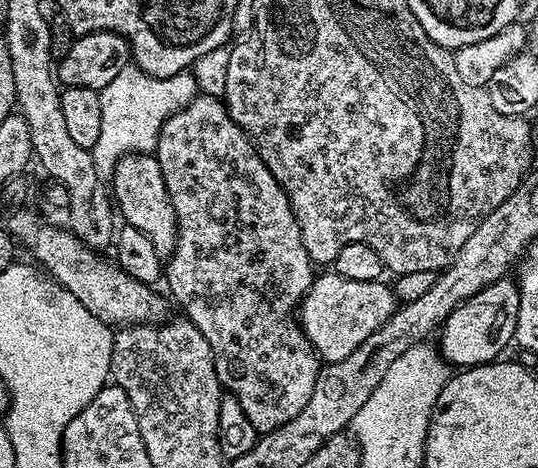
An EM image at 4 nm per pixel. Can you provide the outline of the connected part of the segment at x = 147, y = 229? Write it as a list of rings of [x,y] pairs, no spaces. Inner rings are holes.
[[[153,153],[122,155],[114,165],[114,173],[109,175],[108,186],[121,221],[132,228],[140,228],[140,232],[148,236],[152,248],[156,248],[156,256],[169,260],[176,248],[178,221],[157,157]]]

